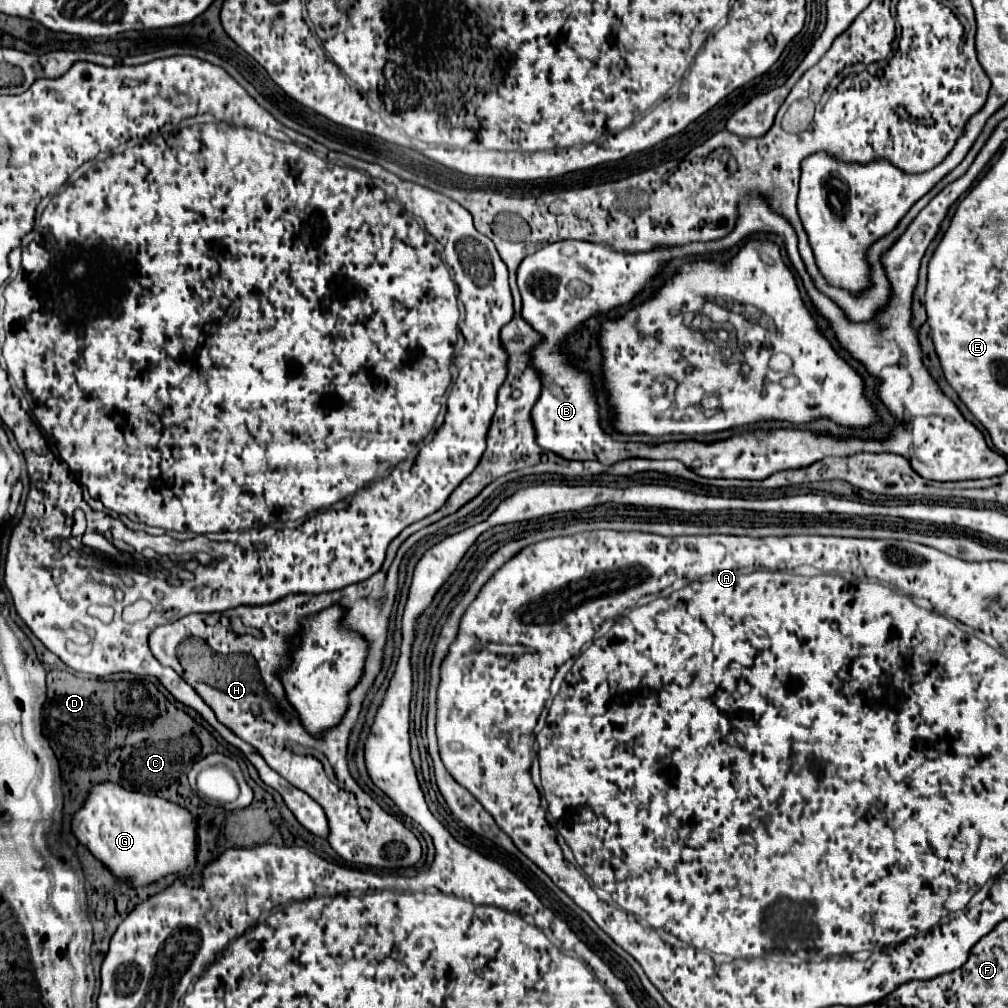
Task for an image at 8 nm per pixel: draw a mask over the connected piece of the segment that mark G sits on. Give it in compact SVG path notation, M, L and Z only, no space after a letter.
M103 782L93 786L87 802L73 818L73 834L79 838L79 842L85 844L91 850L91 854L97 860L101 860L115 876L129 878L129 884L133 886L151 884L167 874L189 876L197 854L195 832L197 832L197 824L185 808L157 796L145 796L139 792L125 790L113 782Z

